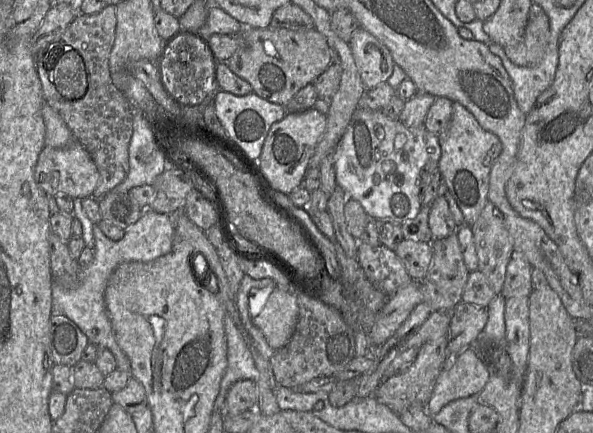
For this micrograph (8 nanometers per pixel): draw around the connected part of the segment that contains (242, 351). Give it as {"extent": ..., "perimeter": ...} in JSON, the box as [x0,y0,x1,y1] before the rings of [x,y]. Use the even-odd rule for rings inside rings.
{"extent":[215,313,258,414],"perimeter":[[[228,313],[224,318],[224,326],[227,342],[227,367],[215,400],[215,409],[223,414],[225,414],[225,398],[231,385],[244,379],[251,379],[257,382],[258,377],[258,370],[252,353]]]}

